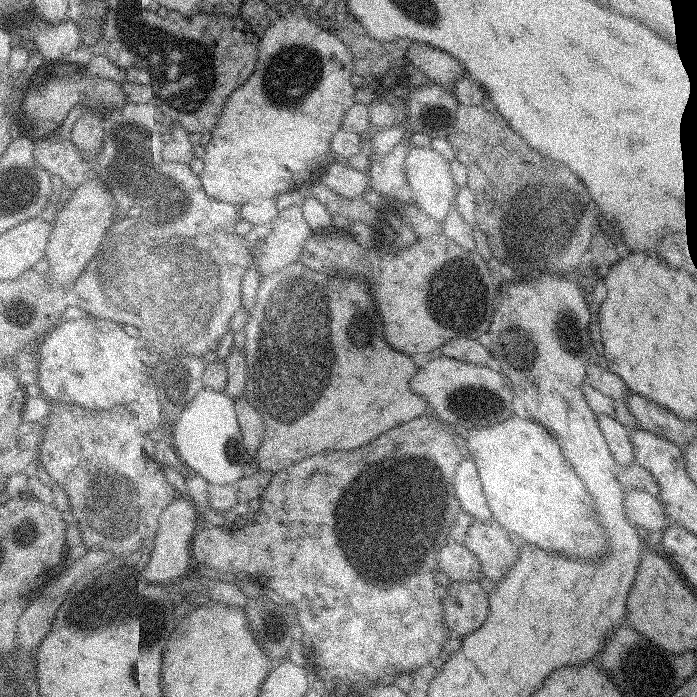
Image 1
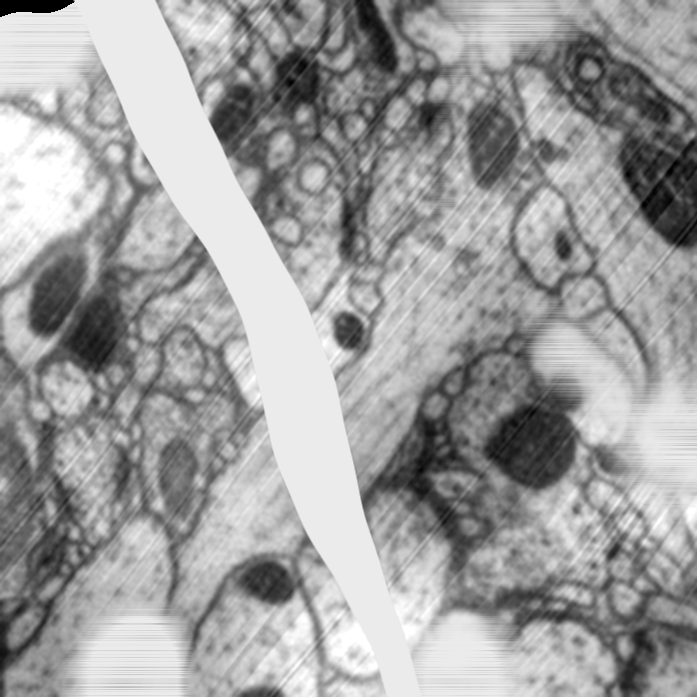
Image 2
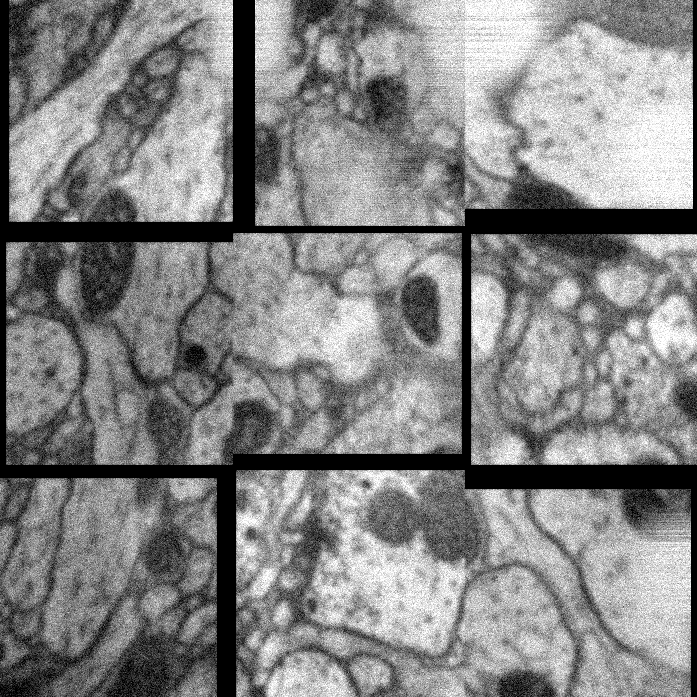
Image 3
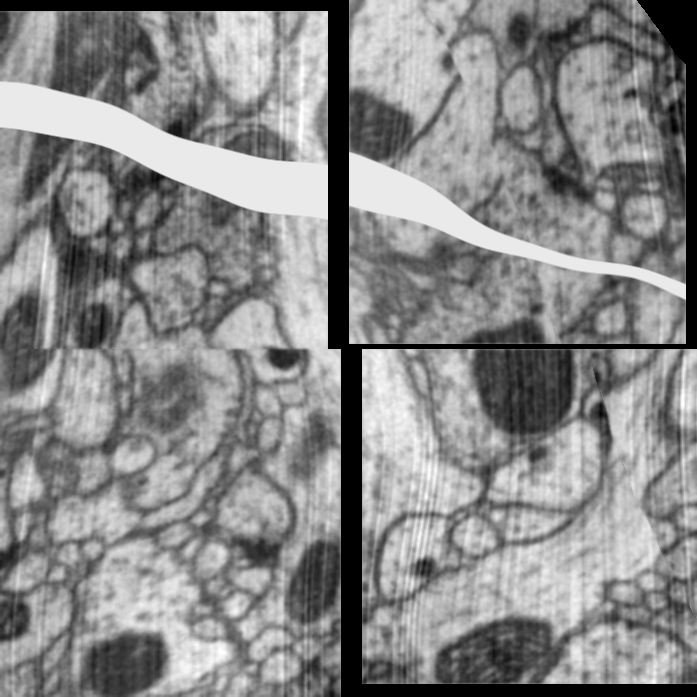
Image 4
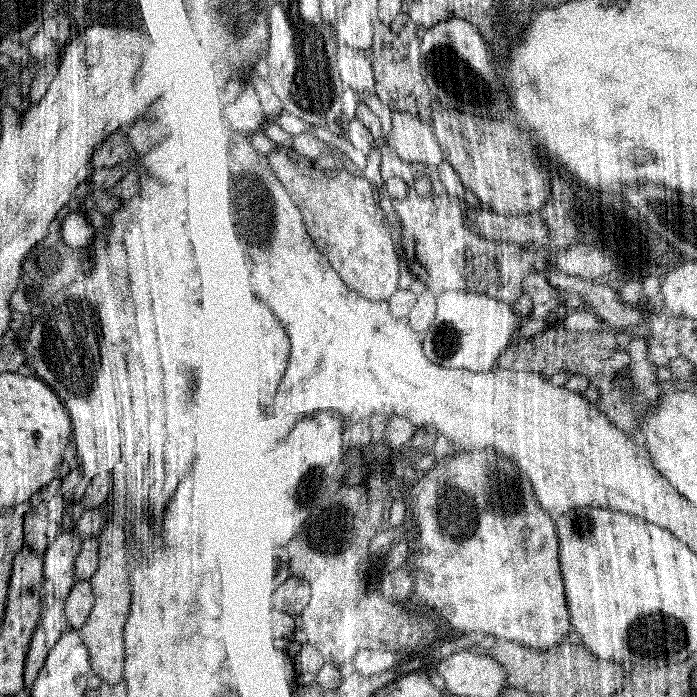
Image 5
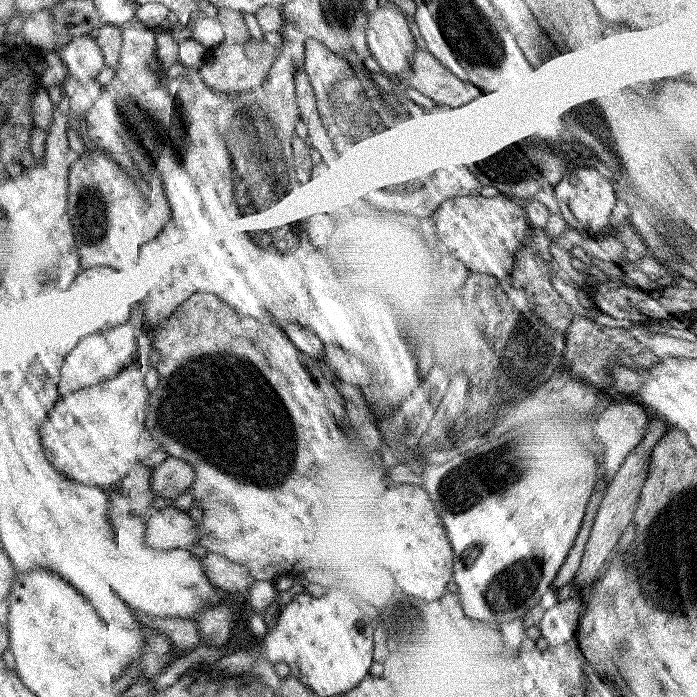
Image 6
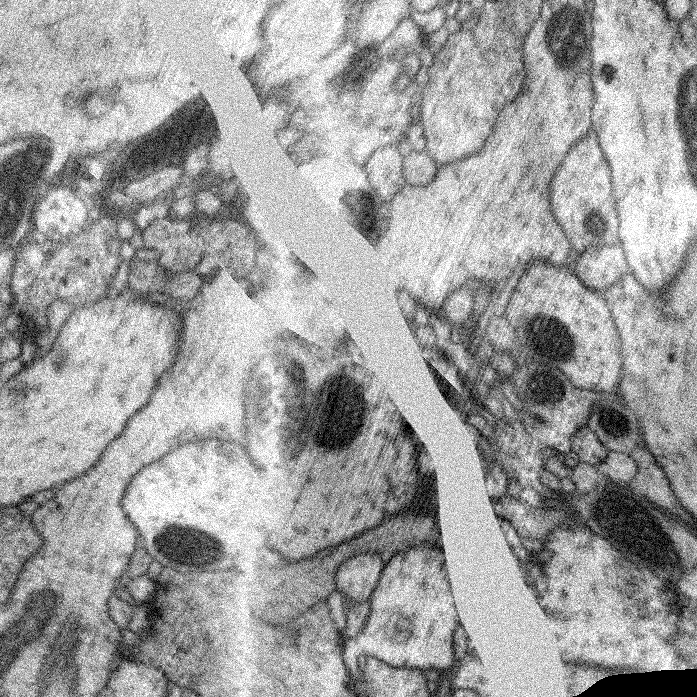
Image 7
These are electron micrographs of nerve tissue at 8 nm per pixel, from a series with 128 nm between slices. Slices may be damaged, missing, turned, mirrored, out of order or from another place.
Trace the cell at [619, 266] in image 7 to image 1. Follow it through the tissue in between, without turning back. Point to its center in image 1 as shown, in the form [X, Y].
[466, 350]

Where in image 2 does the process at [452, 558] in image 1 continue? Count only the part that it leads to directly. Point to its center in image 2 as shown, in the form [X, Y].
[611, 501]

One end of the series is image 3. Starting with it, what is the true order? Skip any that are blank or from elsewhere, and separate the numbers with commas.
3, 7, 5, 2, 4, 6, 1

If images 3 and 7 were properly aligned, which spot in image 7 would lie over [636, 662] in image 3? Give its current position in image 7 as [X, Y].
[71, 485]

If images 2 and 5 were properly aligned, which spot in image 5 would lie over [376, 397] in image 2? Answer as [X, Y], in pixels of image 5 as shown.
[465, 402]

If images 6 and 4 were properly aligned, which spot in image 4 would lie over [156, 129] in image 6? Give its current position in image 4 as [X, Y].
[309, 566]

